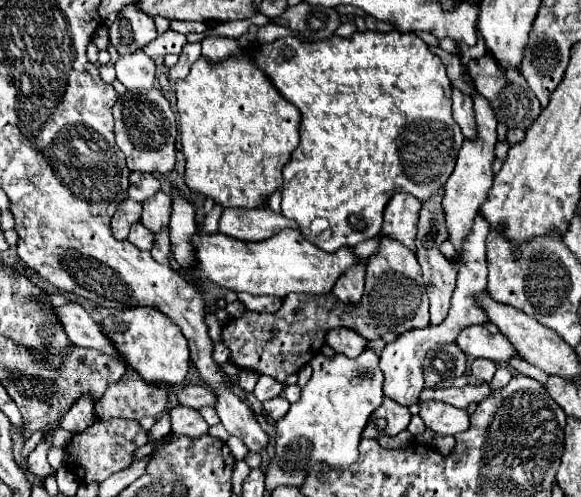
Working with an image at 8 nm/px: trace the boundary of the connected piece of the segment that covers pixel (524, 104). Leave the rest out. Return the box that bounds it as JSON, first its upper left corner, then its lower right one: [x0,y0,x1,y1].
[469,54,541,130]

